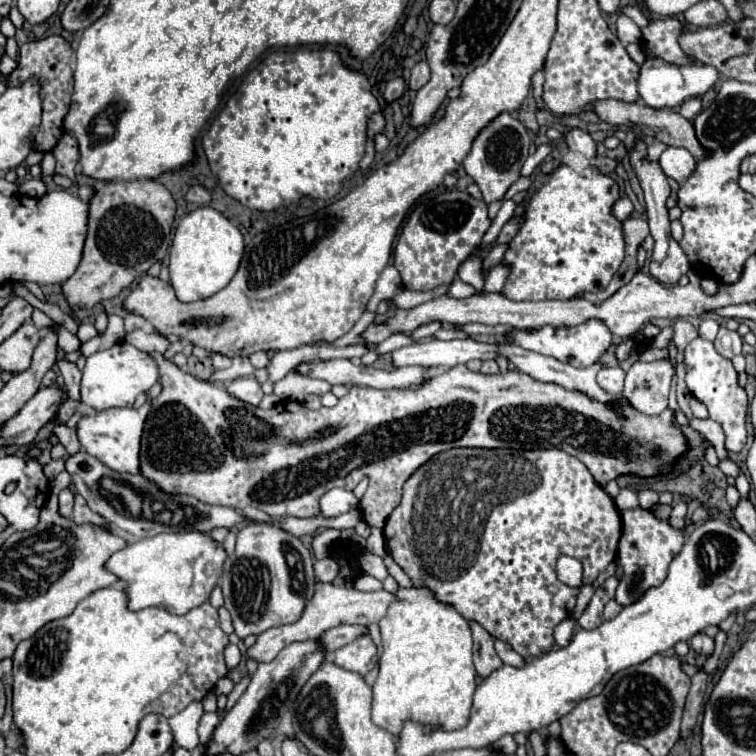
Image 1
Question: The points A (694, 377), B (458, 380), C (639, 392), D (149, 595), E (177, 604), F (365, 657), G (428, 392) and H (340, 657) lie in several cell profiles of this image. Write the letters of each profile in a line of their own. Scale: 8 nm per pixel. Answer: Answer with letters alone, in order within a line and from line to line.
A
B G
C
D E
F H

